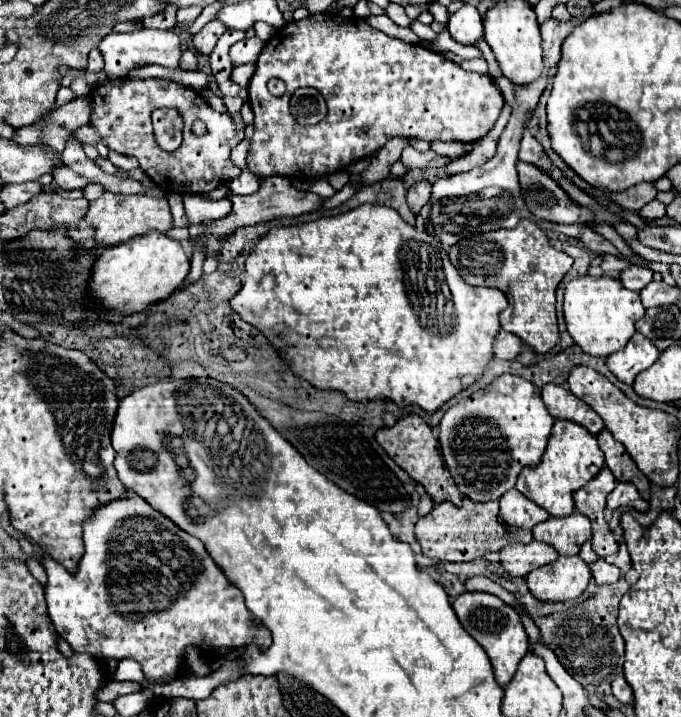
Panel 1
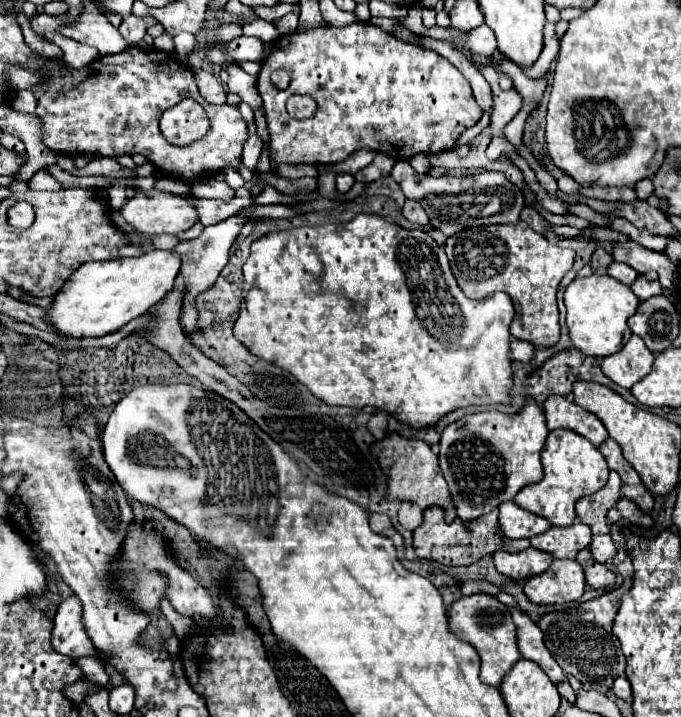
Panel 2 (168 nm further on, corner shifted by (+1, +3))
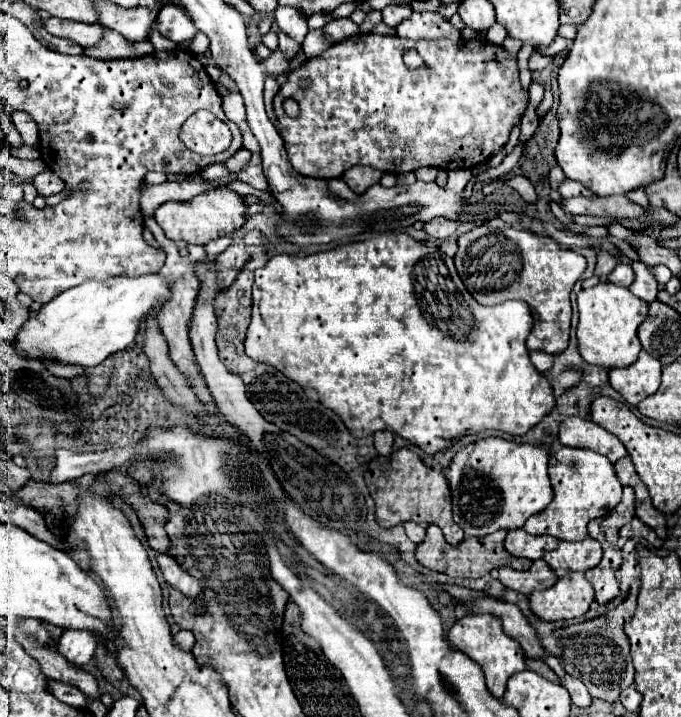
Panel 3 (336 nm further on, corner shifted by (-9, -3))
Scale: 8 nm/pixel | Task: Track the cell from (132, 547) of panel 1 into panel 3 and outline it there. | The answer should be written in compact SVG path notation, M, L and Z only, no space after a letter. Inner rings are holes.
M65 630L57 642L57 650L69 664L83 666L93 658L97 640L91 632L85 630Z

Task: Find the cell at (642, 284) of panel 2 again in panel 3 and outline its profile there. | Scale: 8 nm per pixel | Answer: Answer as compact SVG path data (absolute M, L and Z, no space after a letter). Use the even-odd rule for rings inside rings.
M633 262L631 266L633 266L633 270L635 270L635 280L633 280L633 284L629 286L629 290L631 290L637 298L641 298L641 300L645 300L645 302L657 300L657 280L655 280L655 276L653 276L653 268L647 266L647 264L643 264L643 262Z

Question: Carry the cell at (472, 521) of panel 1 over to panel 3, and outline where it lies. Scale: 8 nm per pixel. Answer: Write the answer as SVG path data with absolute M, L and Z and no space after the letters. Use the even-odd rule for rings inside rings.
M431 524L431 526L427 526L425 540L415 550L415 558L425 568L435 570L435 572L443 572L443 574L447 574L451 578L481 578L481 576L489 574L493 568L501 568L501 566L513 566L515 570L527 570L527 568L531 568L531 560L513 558L511 554L505 552L505 548L503 548L505 534L507 534L505 530L497 530L497 532L489 534L489 536L483 536L483 538L465 538L459 546L449 546L445 542L445 538L443 538L441 528L435 528Z

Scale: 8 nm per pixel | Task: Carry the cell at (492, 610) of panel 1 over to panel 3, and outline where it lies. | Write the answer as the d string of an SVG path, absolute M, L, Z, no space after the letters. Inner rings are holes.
M467 614L453 624L453 628L447 634L447 640L449 640L449 646L453 650L465 652L473 662L477 662L481 666L481 670L485 674L487 690L495 698L501 698L505 694L505 684L513 674L525 670L525 656L523 656L521 646L503 632L501 622L495 616Z

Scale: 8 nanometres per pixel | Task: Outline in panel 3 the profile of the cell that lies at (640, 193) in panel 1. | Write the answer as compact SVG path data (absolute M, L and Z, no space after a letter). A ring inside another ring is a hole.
M565 178L561 184L559 184L559 194L563 198L571 198L571 196L593 196L583 184L575 182L575 180L569 180Z

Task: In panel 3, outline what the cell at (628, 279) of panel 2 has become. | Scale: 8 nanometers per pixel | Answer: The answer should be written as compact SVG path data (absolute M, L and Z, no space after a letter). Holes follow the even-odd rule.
M617 264L617 268L607 276L607 282L613 282L613 284L621 284L621 286L631 286L635 274L633 274L633 268L631 264Z

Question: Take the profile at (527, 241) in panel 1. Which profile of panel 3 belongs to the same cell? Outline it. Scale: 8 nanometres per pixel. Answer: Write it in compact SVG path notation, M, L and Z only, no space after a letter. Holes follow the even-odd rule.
M477 228L471 232L465 232L459 236L459 250L455 254L455 266L457 272L469 290L469 294L485 306L491 304L501 304L505 300L523 300L529 304L531 314L533 314L533 330L527 338L527 348L529 350L541 350L547 354L559 354L567 348L569 344L569 326L571 326L571 302L569 294L573 290L573 284L581 278L585 272L585 258L573 250L561 248L557 242L553 242L549 236L541 236L529 230L515 230L515 228L505 228L505 230L487 230L485 234L477 236Z

